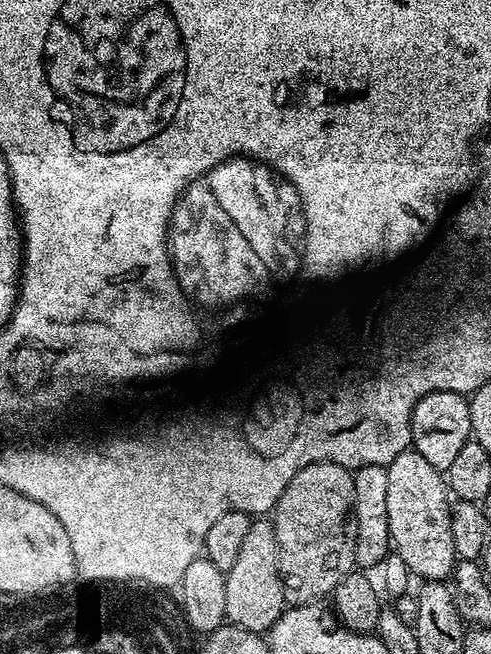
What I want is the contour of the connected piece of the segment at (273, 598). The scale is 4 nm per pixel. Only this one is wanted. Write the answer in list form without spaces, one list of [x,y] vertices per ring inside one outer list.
[[[253,519],[234,566],[226,574],[226,620],[251,632],[267,633],[284,613],[284,583],[280,577],[278,538],[274,538],[271,519]]]

